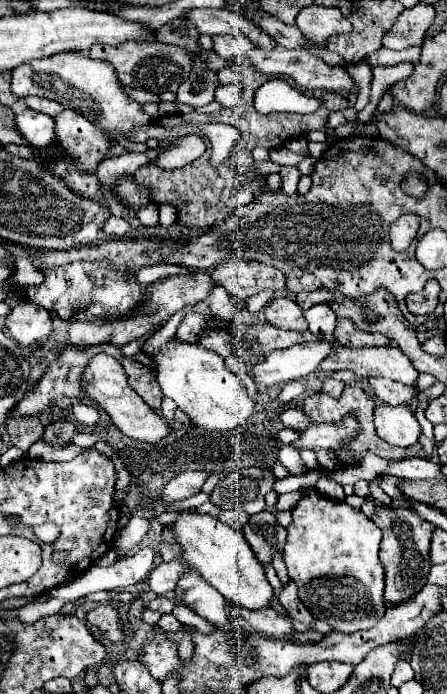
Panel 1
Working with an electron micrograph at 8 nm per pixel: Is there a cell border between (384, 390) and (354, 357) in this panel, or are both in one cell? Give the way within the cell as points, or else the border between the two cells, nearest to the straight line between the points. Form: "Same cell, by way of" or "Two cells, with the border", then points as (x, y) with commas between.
Two cells, with the border (369, 380), (374, 377), (381, 377), (389, 380), (394, 380), (397, 382), (402, 382), (403, 384), (409, 385), (410, 387), (416, 387)

